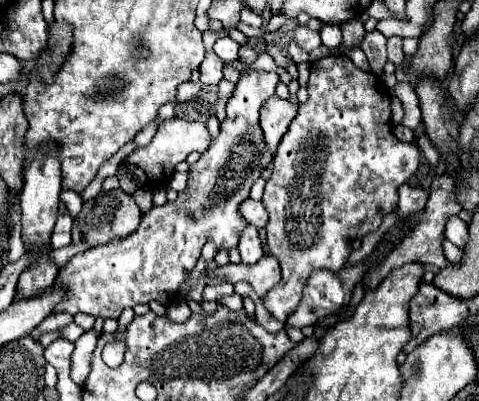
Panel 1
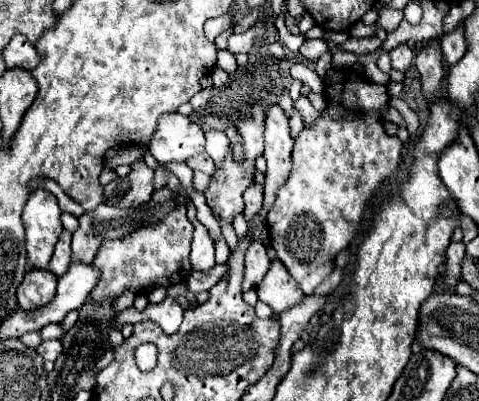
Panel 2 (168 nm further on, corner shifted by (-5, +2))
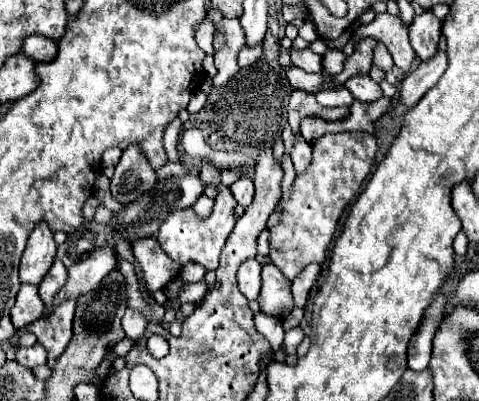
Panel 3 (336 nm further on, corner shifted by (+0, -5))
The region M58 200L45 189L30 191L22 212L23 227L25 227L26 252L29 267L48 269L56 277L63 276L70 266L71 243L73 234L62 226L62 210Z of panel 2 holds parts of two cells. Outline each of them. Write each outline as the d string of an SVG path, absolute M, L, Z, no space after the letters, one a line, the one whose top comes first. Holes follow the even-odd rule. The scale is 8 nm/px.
M45 189L30 191L22 212L29 267L48 269L55 244L63 231L58 200Z
M70 230L61 231L58 242L55 244L48 270L55 274L56 277L63 276L70 266L71 243L73 234Z

